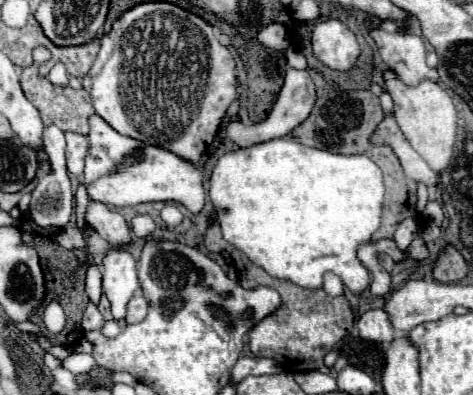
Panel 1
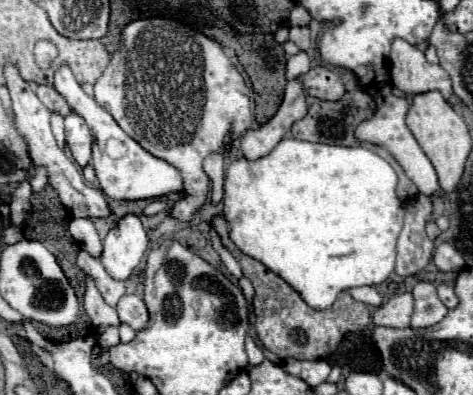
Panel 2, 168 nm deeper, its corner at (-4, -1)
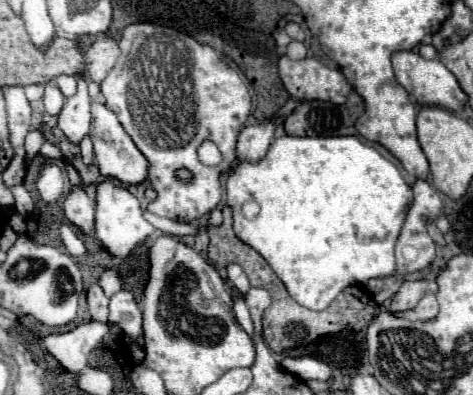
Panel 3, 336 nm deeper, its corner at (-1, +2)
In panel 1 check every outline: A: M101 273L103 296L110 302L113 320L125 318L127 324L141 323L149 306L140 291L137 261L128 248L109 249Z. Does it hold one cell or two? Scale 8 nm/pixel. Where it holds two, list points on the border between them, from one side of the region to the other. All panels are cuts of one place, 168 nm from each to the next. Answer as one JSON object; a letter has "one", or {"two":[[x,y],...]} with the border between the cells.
{"A":{"two":[[139,291],[127,302],[125,317]]}}

